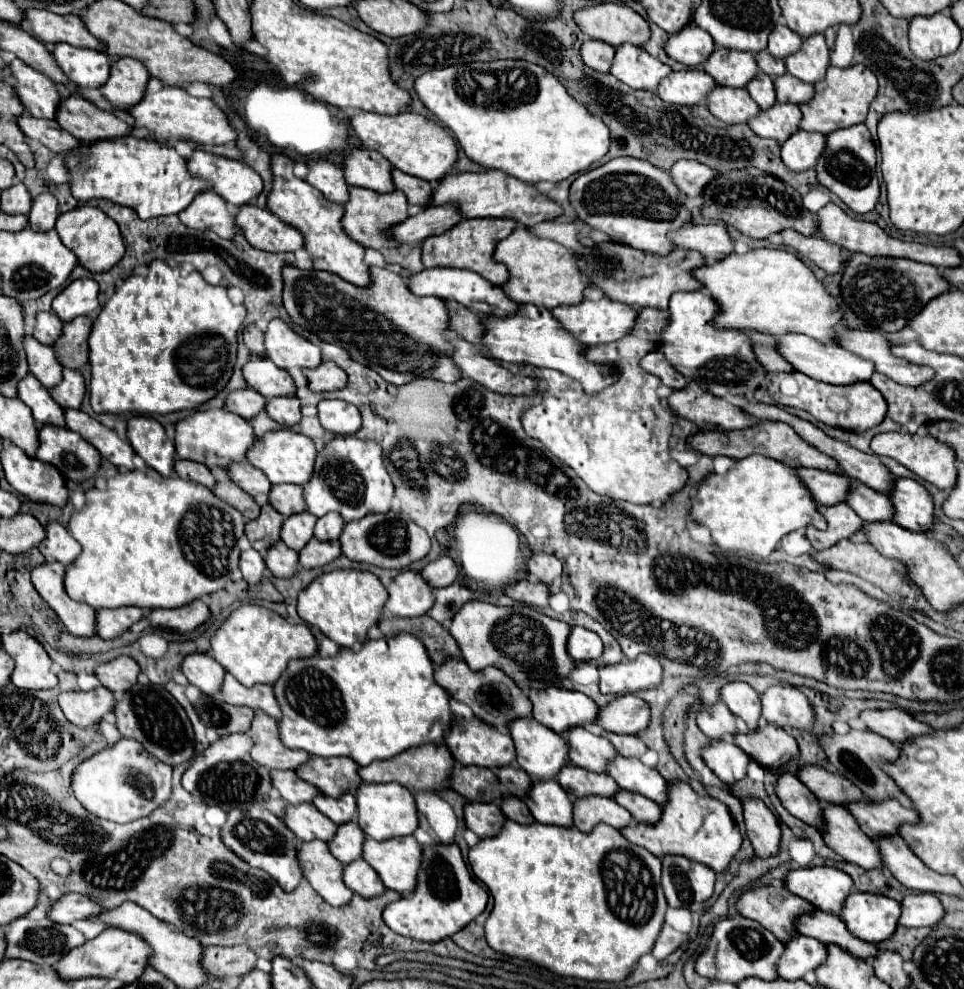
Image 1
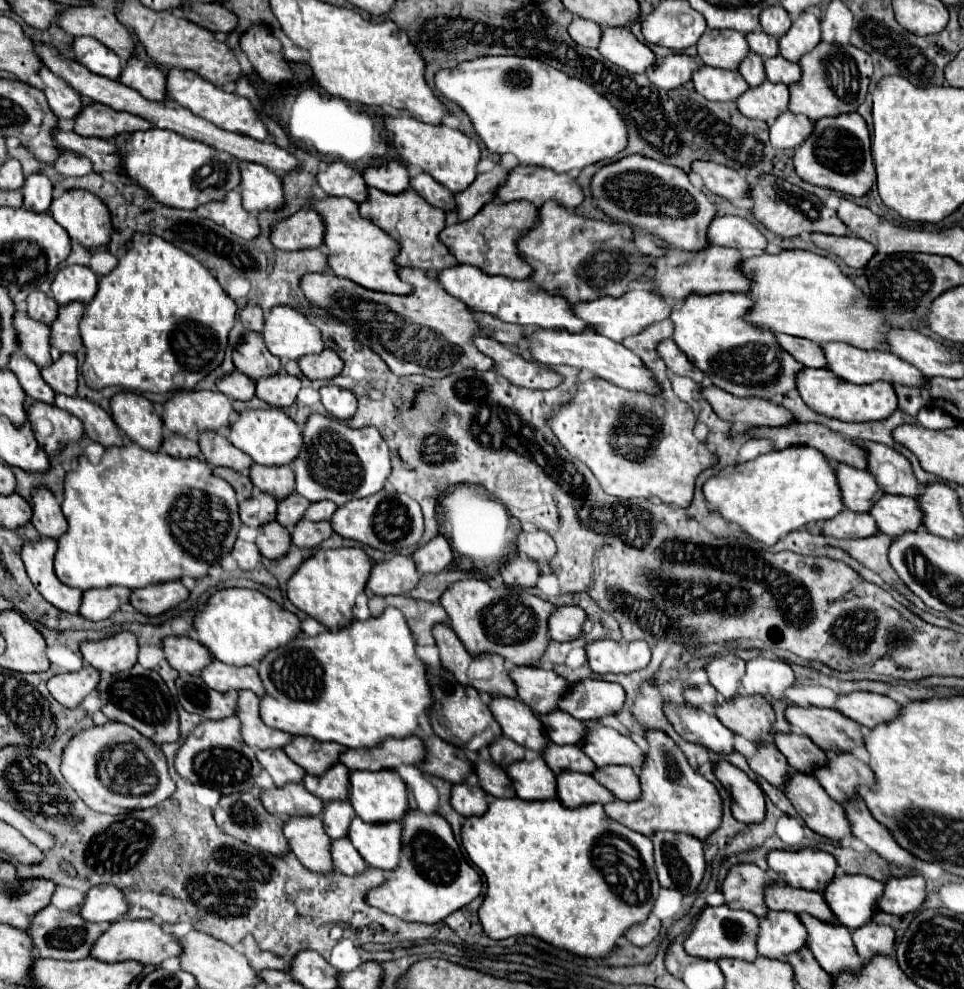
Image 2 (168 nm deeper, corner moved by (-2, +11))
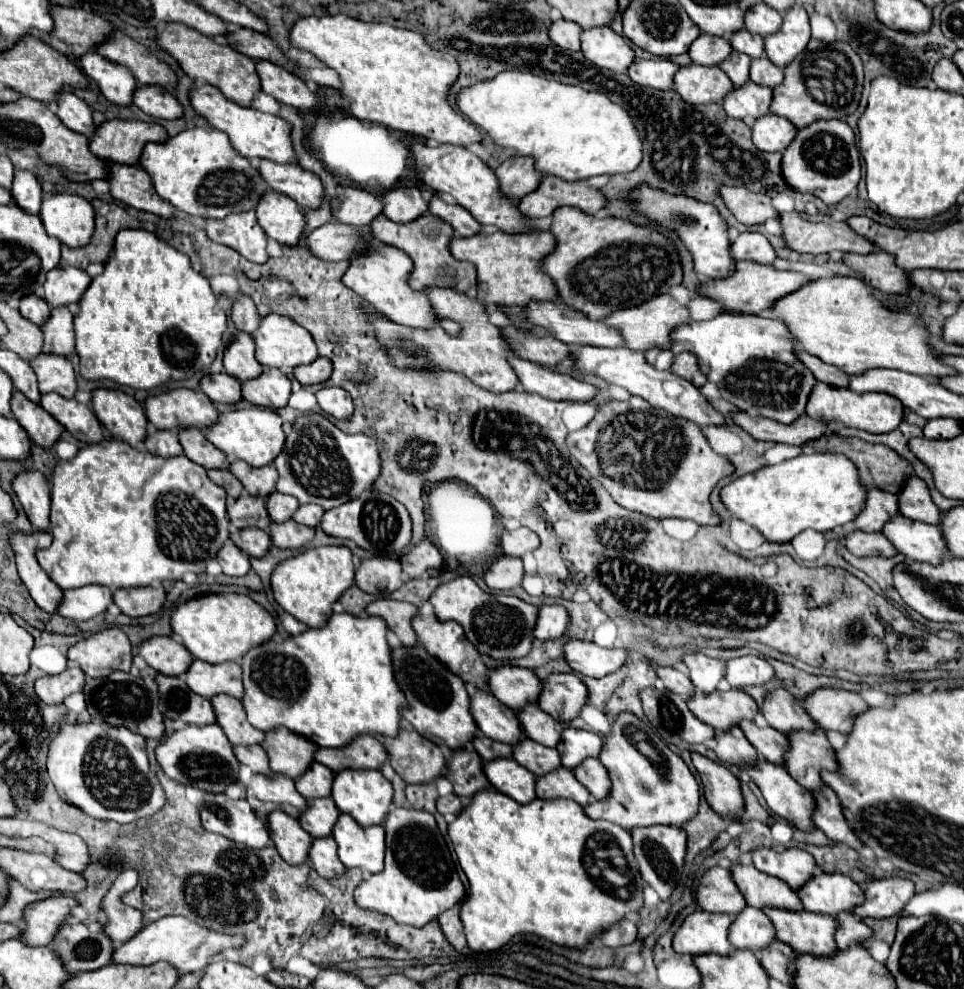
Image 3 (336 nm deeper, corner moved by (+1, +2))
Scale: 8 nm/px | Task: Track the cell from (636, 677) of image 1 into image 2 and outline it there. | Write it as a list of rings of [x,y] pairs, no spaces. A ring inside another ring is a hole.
[[[597,640],[587,646],[589,666],[595,674],[629,674],[643,670],[651,662],[647,642]]]

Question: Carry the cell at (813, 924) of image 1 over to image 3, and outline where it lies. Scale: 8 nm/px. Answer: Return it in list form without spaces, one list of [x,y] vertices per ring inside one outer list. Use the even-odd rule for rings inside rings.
[[[732,865],[730,873],[732,873],[736,887],[744,895],[746,903],[752,907],[758,907],[758,909],[762,909],[766,905],[790,907],[790,909],[802,907],[802,901],[798,899],[796,891],[792,891],[780,879],[760,873],[752,865]]]

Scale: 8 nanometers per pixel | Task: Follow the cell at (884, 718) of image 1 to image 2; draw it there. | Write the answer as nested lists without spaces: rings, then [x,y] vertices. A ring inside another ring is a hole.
[[[853,692],[853,694],[839,696],[837,710],[867,728],[875,728],[879,724],[895,720],[901,714],[903,706],[883,694]]]

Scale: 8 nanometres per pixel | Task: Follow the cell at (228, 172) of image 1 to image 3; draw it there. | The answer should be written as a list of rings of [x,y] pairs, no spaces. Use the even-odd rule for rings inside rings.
[[[270,191],[270,195],[258,203],[256,217],[270,239],[288,247],[298,245],[306,227],[298,203],[276,191]]]

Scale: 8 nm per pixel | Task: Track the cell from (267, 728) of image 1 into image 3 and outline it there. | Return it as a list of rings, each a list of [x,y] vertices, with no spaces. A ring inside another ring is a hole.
[[[220,693],[220,695],[214,695],[210,703],[214,707],[216,723],[224,729],[232,745],[260,745],[262,743],[264,733],[254,729],[248,723],[246,713],[242,711],[240,699]]]

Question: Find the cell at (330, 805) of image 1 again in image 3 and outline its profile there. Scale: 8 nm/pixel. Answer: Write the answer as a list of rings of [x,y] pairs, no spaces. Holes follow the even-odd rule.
[[[312,761],[308,771],[294,781],[296,781],[298,793],[310,801],[310,799],[316,799],[316,797],[328,797],[330,795],[334,773],[326,765]]]

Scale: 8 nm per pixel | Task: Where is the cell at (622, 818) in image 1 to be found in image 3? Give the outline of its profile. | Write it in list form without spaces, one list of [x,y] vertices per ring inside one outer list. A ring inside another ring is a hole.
[[[558,767],[558,771],[550,771],[536,779],[536,797],[538,799],[552,799],[564,797],[580,803],[582,807],[590,803],[590,793],[574,779],[574,773],[566,767]]]

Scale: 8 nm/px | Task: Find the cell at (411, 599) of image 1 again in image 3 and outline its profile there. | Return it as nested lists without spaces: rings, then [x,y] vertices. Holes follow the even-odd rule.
[[[372,557],[356,565],[354,583],[366,593],[396,591],[404,583],[404,573],[396,559]]]

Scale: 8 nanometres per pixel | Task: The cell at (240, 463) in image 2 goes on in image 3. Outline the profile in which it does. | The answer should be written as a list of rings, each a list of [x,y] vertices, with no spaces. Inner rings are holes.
[[[184,427],[178,429],[178,441],[184,449],[184,455],[188,459],[192,459],[194,463],[202,465],[204,469],[218,469],[224,467],[226,455],[222,455],[222,451],[218,451],[200,429],[194,427]]]

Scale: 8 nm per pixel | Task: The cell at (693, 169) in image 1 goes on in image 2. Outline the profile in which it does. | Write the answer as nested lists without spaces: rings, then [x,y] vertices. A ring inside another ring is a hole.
[[[695,160],[691,164],[691,174],[697,174],[709,192],[723,196],[727,200],[747,196],[749,182],[729,166],[707,160]]]

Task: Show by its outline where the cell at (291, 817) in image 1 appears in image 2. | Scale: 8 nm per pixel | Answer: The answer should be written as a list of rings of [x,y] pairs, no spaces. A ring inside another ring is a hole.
[[[301,782],[283,786],[283,788],[263,790],[261,802],[271,814],[281,814],[285,818],[321,816],[325,808],[325,804],[317,796],[313,796],[309,790],[305,790]]]

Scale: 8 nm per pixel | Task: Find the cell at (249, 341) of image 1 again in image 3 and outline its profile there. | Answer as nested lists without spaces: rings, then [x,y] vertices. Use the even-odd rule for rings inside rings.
[[[240,293],[232,299],[232,313],[230,313],[236,329],[240,331],[248,331],[248,333],[254,333],[258,329],[258,323],[260,323],[260,315],[256,311],[256,305],[254,301]]]

